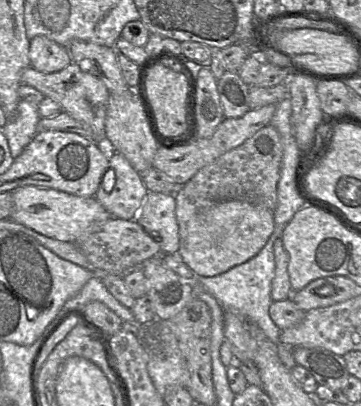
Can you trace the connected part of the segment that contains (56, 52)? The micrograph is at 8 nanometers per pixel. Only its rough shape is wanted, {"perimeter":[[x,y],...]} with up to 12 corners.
{"perimeter":[[45,36],[29,41],[30,66],[58,72],[72,63],[67,48]]}

